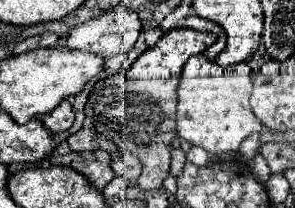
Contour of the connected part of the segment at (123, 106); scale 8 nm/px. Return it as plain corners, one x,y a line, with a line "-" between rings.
190,28
170,30
158,40
158,44
148,48
130,70
100,80
90,92
84,114
102,136
110,138
120,148
120,152
130,152
140,158
144,172
138,186
142,190
160,188
170,170
170,150
172,140
176,138
176,88
182,66
190,56
204,52
214,42
216,34
196,32

